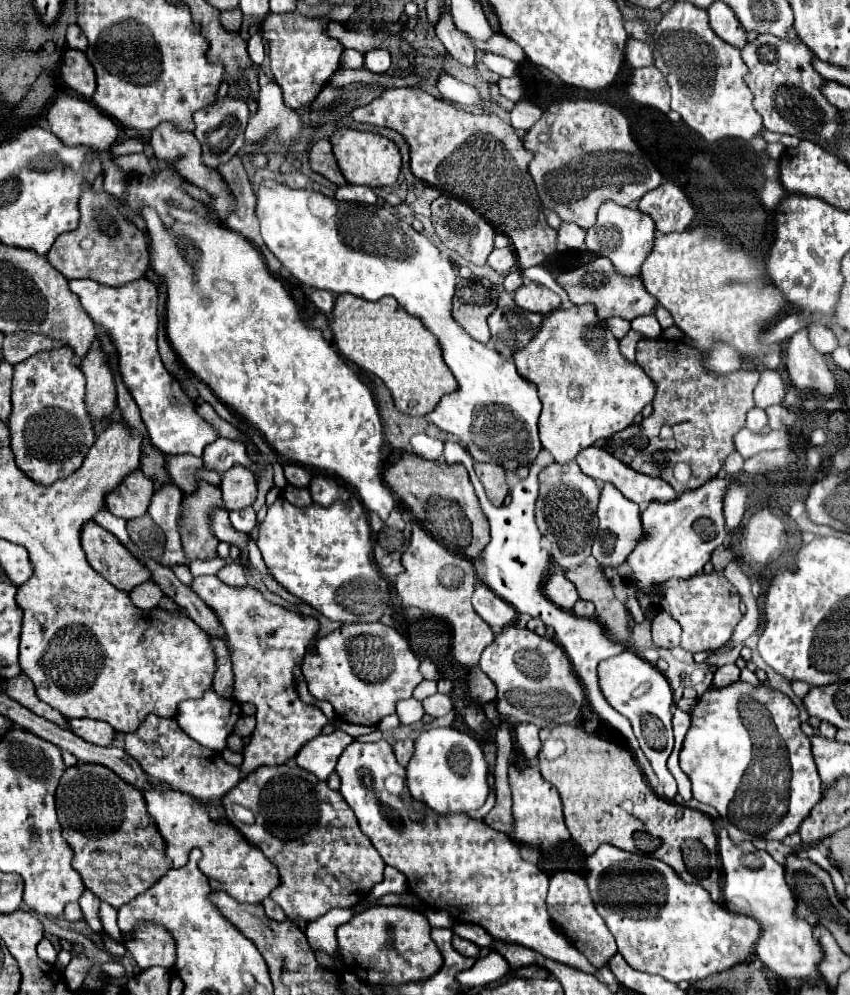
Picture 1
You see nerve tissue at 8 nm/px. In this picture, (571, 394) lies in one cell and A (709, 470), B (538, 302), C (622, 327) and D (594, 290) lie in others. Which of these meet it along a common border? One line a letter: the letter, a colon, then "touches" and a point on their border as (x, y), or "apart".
A: touches (650, 377)
B: touches (551, 311)
C: touches (611, 330)
D: touches (594, 309)

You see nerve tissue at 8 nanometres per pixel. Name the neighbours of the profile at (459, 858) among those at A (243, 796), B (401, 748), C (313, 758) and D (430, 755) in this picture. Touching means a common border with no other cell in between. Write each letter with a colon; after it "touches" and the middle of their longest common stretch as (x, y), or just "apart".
A: touches (361, 829)
B: touches (395, 757)
C: touches (341, 754)
D: touches (445, 815)

